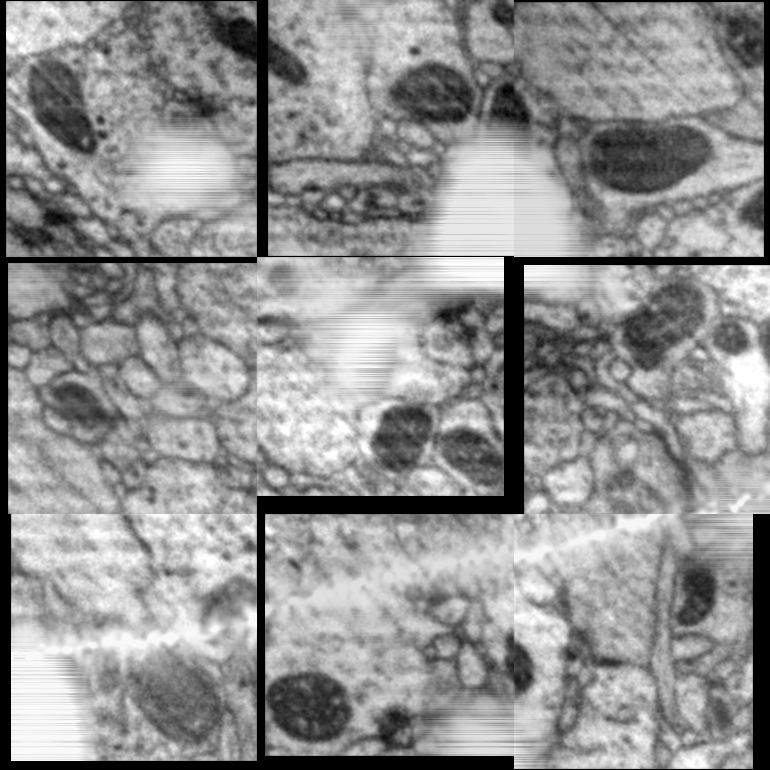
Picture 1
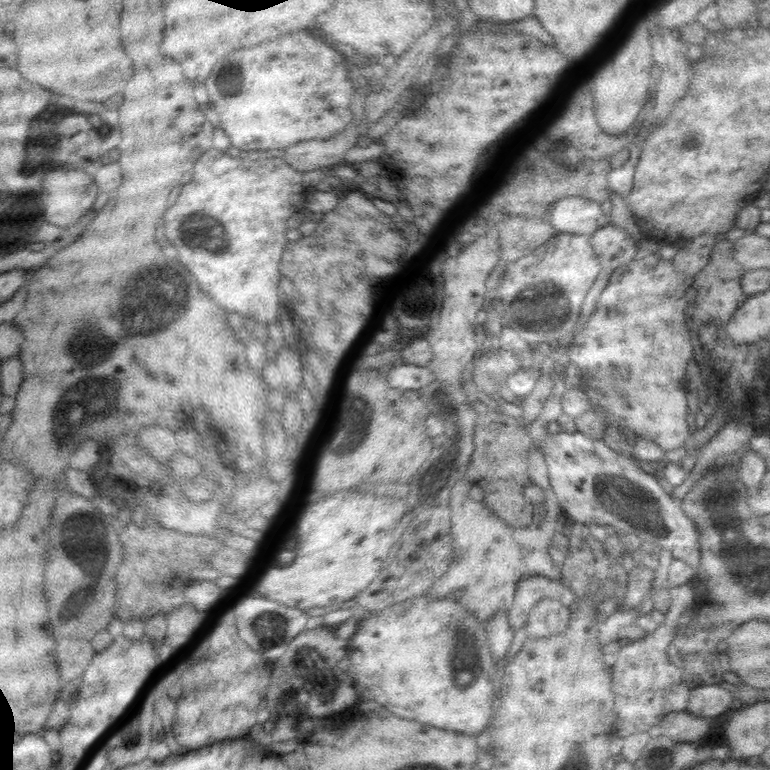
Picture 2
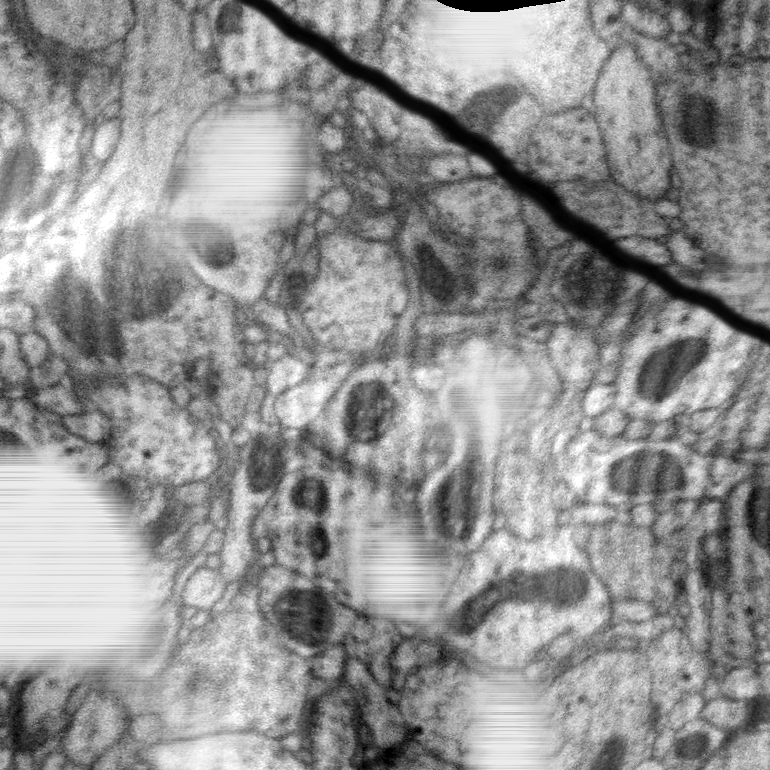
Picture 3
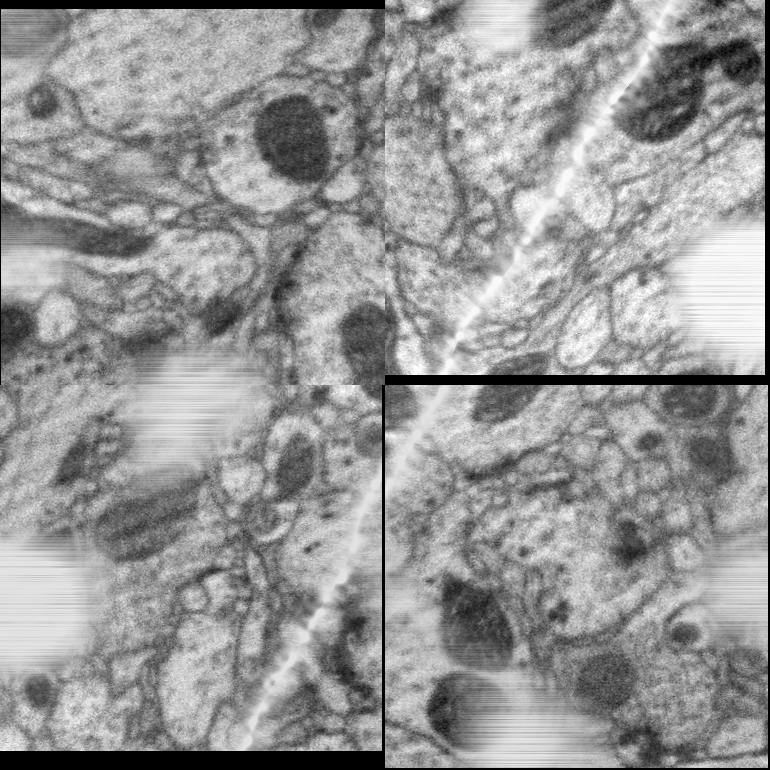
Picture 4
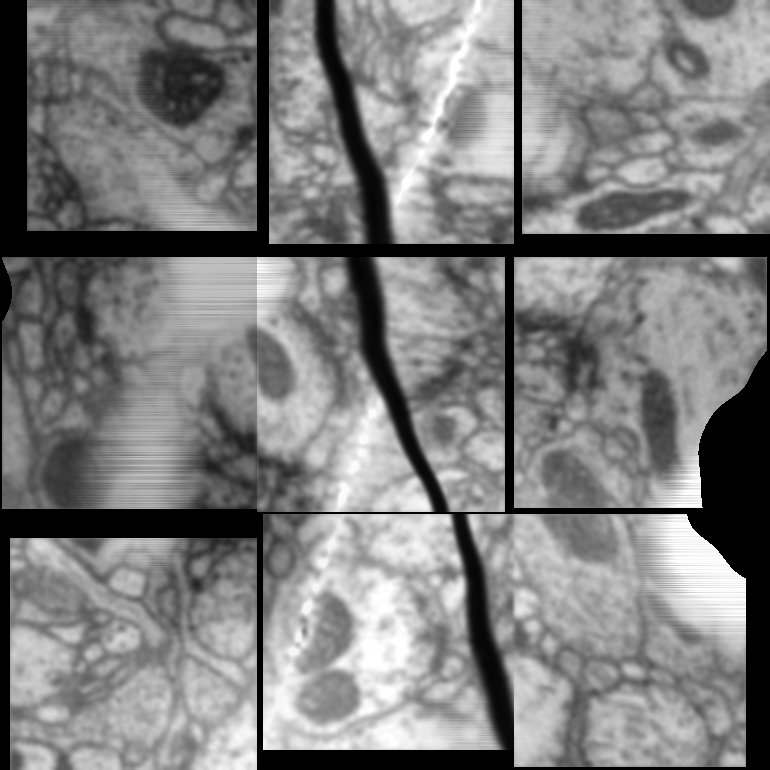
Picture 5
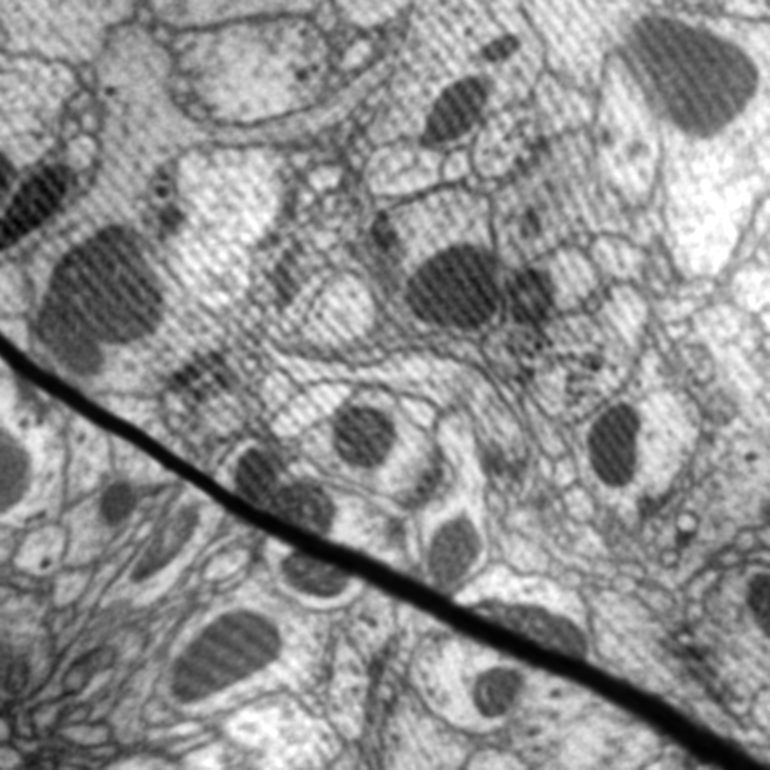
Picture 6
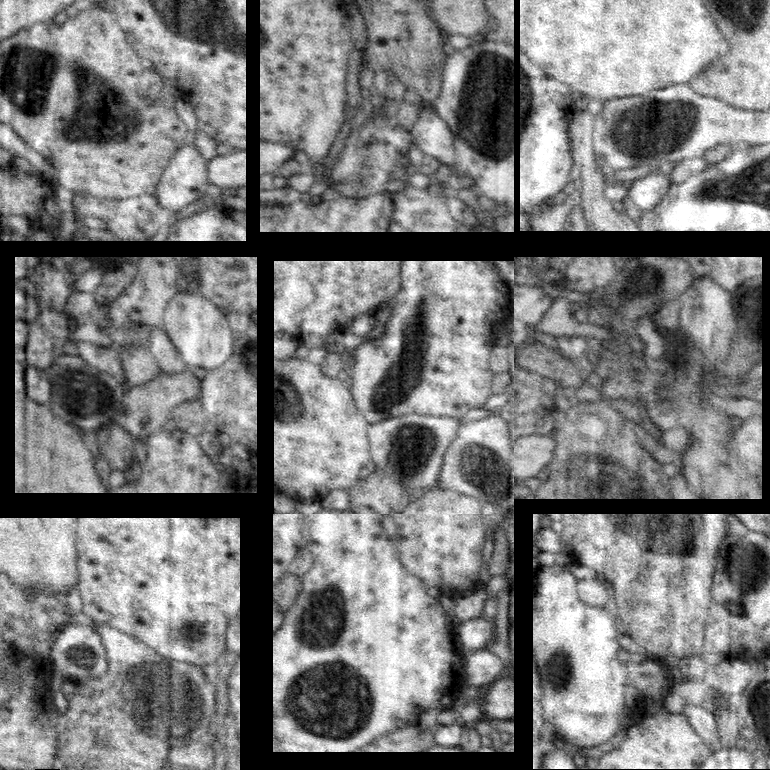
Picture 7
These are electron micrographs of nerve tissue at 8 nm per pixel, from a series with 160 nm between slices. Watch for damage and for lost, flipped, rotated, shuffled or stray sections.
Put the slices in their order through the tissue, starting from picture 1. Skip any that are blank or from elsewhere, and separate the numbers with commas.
1, 7, 4, 5, 2, 3, 6

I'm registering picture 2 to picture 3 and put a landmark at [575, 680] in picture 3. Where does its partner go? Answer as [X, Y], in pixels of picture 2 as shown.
[538, 668]

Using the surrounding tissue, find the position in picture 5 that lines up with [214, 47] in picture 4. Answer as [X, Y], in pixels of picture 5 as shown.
[527, 8]

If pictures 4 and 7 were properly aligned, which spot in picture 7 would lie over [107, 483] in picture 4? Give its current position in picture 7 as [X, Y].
[650, 469]

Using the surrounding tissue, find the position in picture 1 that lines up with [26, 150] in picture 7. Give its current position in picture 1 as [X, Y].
[56, 163]

